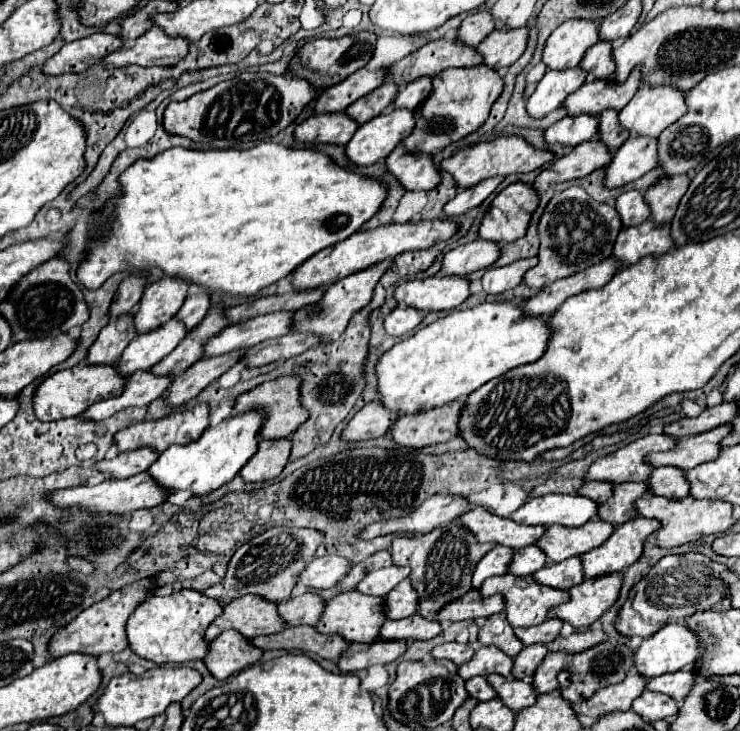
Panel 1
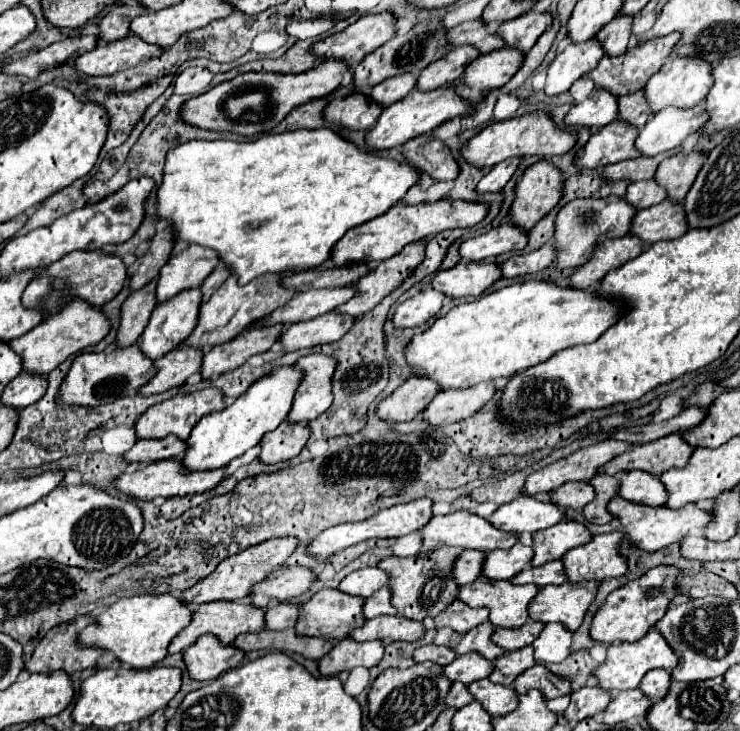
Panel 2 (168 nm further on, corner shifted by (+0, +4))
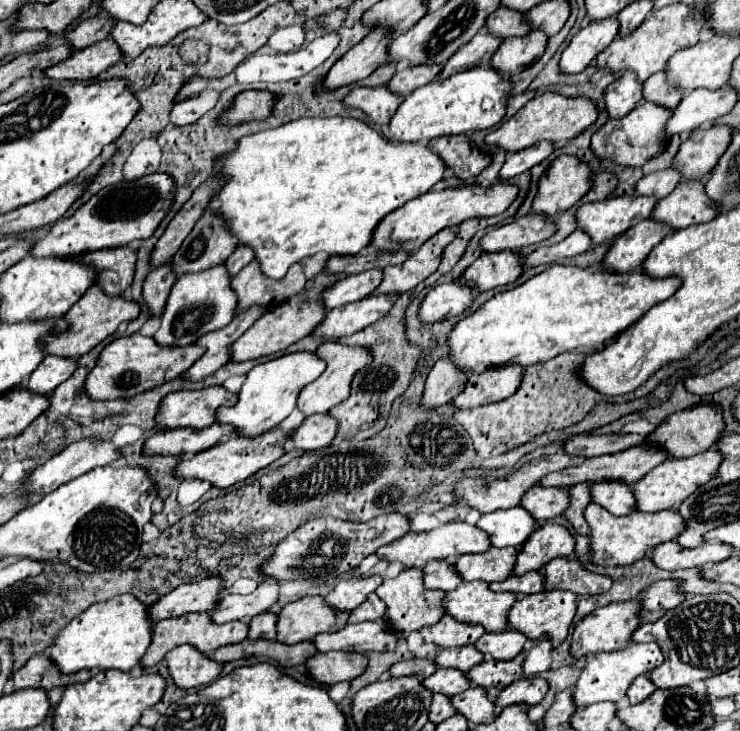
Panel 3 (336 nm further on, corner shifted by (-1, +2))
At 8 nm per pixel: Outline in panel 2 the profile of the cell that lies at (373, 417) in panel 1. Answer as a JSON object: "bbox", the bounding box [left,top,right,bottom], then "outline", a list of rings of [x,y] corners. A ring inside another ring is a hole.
{"bbox":[377,376,437,422],"outline":[[[411,376],[389,398],[379,404],[377,414],[387,422],[413,420],[417,418],[417,414],[421,414],[421,410],[425,410],[425,406],[429,406],[431,398],[435,398],[437,392],[437,386],[433,386],[429,378]]]}

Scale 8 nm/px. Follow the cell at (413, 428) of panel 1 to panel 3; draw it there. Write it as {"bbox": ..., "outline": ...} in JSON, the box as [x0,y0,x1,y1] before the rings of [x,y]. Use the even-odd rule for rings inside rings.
{"bbox":[452,368,522,410],"outline":[[[502,368],[502,372],[482,372],[470,376],[464,390],[452,400],[454,410],[478,408],[492,402],[500,402],[516,392],[522,380],[522,368]]]}

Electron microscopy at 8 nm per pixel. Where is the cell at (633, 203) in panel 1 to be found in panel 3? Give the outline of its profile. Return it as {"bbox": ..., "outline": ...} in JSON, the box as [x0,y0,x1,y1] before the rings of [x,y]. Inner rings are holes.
{"bbox":[636,168,680,200],"outline":[[[666,168],[662,172],[654,172],[638,180],[636,184],[636,194],[638,196],[654,196],[656,200],[668,196],[680,182],[680,174],[674,168]]]}

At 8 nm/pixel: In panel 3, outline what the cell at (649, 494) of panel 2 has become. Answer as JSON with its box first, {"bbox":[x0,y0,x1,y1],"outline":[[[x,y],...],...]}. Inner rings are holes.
{"bbox":[592,480,636,516],"outline":[[[618,480],[596,482],[592,486],[592,502],[600,504],[614,516],[628,516],[636,510],[636,496],[632,486]]]}

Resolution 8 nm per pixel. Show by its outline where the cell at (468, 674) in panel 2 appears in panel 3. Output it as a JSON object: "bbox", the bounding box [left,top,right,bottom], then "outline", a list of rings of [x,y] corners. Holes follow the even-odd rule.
{"bbox":[422,668,472,696],"outline":[[[440,668],[432,676],[424,678],[422,684],[426,684],[426,688],[432,692],[442,692],[446,696],[456,696],[472,686],[468,676],[456,668]]]}

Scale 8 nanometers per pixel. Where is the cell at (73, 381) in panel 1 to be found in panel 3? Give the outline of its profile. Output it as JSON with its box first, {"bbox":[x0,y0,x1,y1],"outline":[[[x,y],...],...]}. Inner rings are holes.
{"bbox":[84,334,202,400],"outline":[[[132,334],[126,338],[112,340],[98,356],[96,366],[86,376],[84,388],[92,400],[116,400],[116,398],[132,398],[140,392],[152,390],[164,382],[178,378],[194,360],[202,356],[202,348],[182,346],[182,348],[162,348],[154,344],[152,338],[142,334]]]}

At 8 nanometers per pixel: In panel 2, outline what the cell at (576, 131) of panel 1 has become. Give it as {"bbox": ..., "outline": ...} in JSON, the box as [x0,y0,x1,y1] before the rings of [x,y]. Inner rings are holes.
{"bbox":[565,88,617,128],"outline":[[[597,88],[589,94],[589,98],[571,108],[565,122],[573,126],[579,124],[587,128],[603,128],[615,118],[617,118],[617,96]]]}

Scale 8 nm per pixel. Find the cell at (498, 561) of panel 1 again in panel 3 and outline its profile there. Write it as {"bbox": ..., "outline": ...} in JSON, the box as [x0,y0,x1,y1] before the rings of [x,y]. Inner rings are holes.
{"bbox":[424,560,462,592],"outline":[[[432,560],[424,566],[424,584],[426,588],[448,592],[462,584],[462,576],[458,576],[458,570],[450,564],[450,560]]]}

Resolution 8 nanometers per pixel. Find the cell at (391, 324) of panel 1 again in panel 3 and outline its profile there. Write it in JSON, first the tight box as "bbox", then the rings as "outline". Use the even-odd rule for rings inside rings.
{"bbox":[418,282,474,322],"outline":[[[458,282],[438,284],[424,296],[418,308],[418,318],[422,322],[440,322],[464,312],[472,300],[474,292]]]}

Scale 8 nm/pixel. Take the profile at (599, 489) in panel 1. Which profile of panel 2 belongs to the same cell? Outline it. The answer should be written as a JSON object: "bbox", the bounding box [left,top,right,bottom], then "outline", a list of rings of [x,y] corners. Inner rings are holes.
{"bbox":[549,482,595,508],"outline":[[[565,482],[549,492],[551,502],[561,508],[581,508],[595,498],[593,486],[587,482]]]}

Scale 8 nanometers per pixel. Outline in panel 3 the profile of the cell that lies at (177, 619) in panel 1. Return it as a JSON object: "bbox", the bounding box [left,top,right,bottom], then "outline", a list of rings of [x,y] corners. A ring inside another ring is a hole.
{"bbox":[46,594,156,674],"outline":[[[120,594],[112,600],[94,604],[58,634],[58,640],[46,648],[46,654],[54,660],[62,674],[72,674],[82,668],[116,668],[130,672],[134,666],[140,666],[140,660],[150,646],[156,622],[150,620],[148,610],[150,606],[132,594]]]}

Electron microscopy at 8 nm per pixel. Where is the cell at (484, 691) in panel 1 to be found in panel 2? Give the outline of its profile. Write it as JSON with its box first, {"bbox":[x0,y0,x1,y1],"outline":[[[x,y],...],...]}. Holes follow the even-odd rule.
{"bbox":[445,682,473,710],"outline":[[[453,682],[451,688],[449,688],[449,694],[445,696],[445,706],[459,710],[459,708],[467,706],[471,700],[473,700],[473,696],[469,694],[467,686],[461,684],[461,682]]]}

